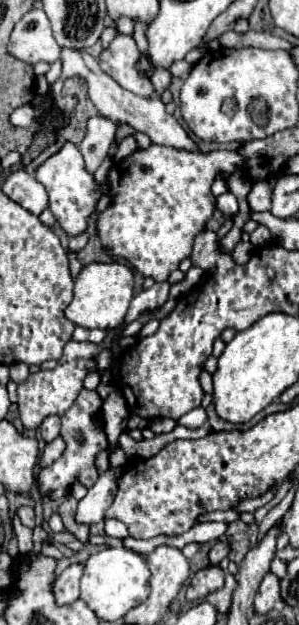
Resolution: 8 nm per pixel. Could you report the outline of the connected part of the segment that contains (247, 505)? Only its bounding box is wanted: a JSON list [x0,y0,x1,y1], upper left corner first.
[237,490,273,512]

